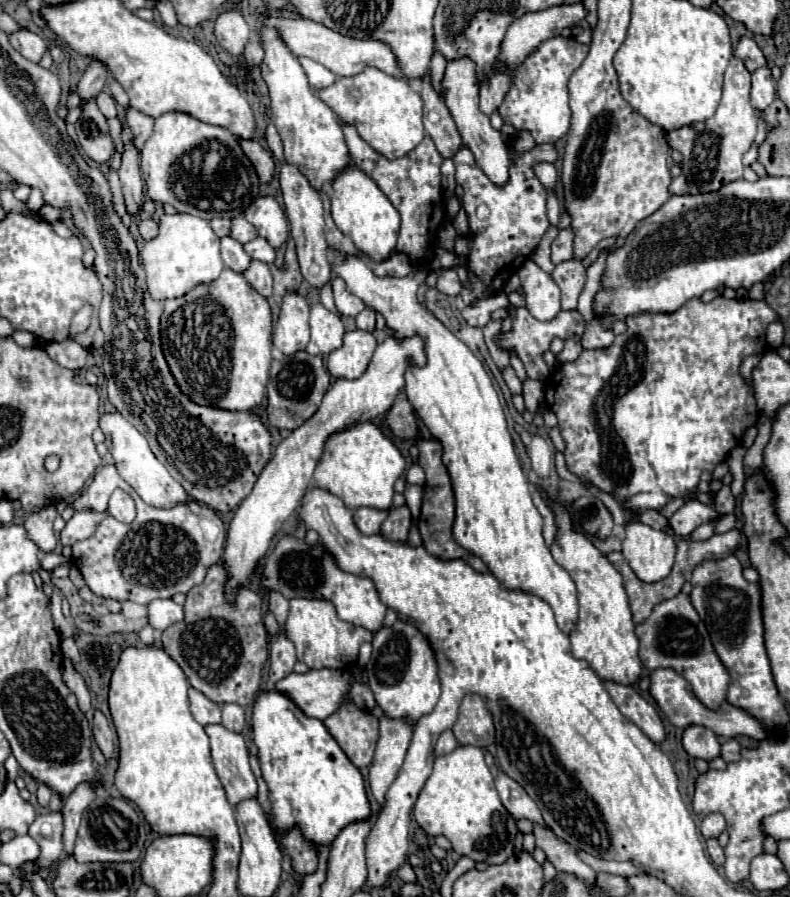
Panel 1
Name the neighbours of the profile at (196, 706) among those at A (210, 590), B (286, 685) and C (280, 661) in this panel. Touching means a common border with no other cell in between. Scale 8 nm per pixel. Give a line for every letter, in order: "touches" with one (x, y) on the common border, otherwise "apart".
A: touches (204, 695)
B: apart
C: apart

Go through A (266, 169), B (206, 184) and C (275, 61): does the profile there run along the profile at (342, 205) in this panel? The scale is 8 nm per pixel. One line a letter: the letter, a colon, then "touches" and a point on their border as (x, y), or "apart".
A: apart
B: apart
C: touches (340, 173)

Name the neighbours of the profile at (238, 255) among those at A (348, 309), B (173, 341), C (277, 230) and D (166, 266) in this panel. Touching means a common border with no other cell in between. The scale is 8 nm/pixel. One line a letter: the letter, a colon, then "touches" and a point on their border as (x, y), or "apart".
A: apart
B: touches (233, 270)
C: apart
D: touches (220, 253)

